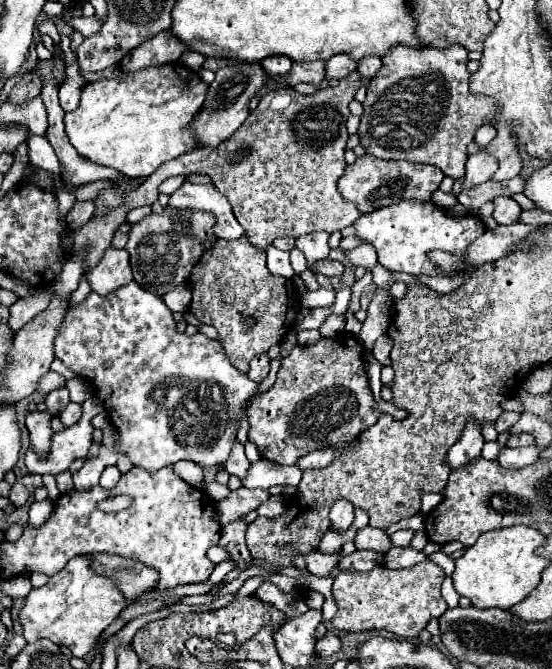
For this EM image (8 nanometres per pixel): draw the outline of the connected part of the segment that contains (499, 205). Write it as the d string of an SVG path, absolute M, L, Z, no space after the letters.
M498 196L492 200L494 202L494 220L498 224L512 224L512 222L518 222L520 220L520 212L522 208L508 196Z

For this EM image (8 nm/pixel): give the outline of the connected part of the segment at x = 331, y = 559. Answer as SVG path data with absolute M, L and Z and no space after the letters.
M312 552L310 556L304 556L304 560L306 560L308 572L312 572L316 576L328 576L330 570L338 564L338 558L336 556L322 554L322 552Z

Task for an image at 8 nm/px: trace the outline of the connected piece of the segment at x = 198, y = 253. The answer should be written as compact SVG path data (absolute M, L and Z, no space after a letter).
M166 206L160 214L152 212L144 216L130 228L130 238L126 244L134 280L158 296L170 292L174 286L188 280L190 270L202 258L204 244L210 238L214 238L214 216L210 216L210 212L190 212Z

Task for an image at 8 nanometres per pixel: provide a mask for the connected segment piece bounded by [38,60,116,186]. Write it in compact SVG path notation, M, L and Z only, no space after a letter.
M44 60L44 62L40 62L40 70L38 70L38 74L42 76L42 82L44 82L40 96L42 96L44 106L46 106L46 110L48 110L48 130L46 130L46 140L50 142L50 146L54 148L54 152L56 152L60 164L62 164L62 166L60 166L62 180L68 182L68 184L76 184L76 186L78 186L78 184L88 184L88 182L104 180L104 178L116 178L116 170L106 168L106 166L98 166L98 164L94 164L94 162L90 162L90 160L78 156L78 152L70 146L70 142L68 142L68 138L66 138L66 134L64 134L64 122L62 122L62 118L64 118L64 110L62 110L60 104L58 104L58 84L56 84L56 80L52 78L52 60Z

